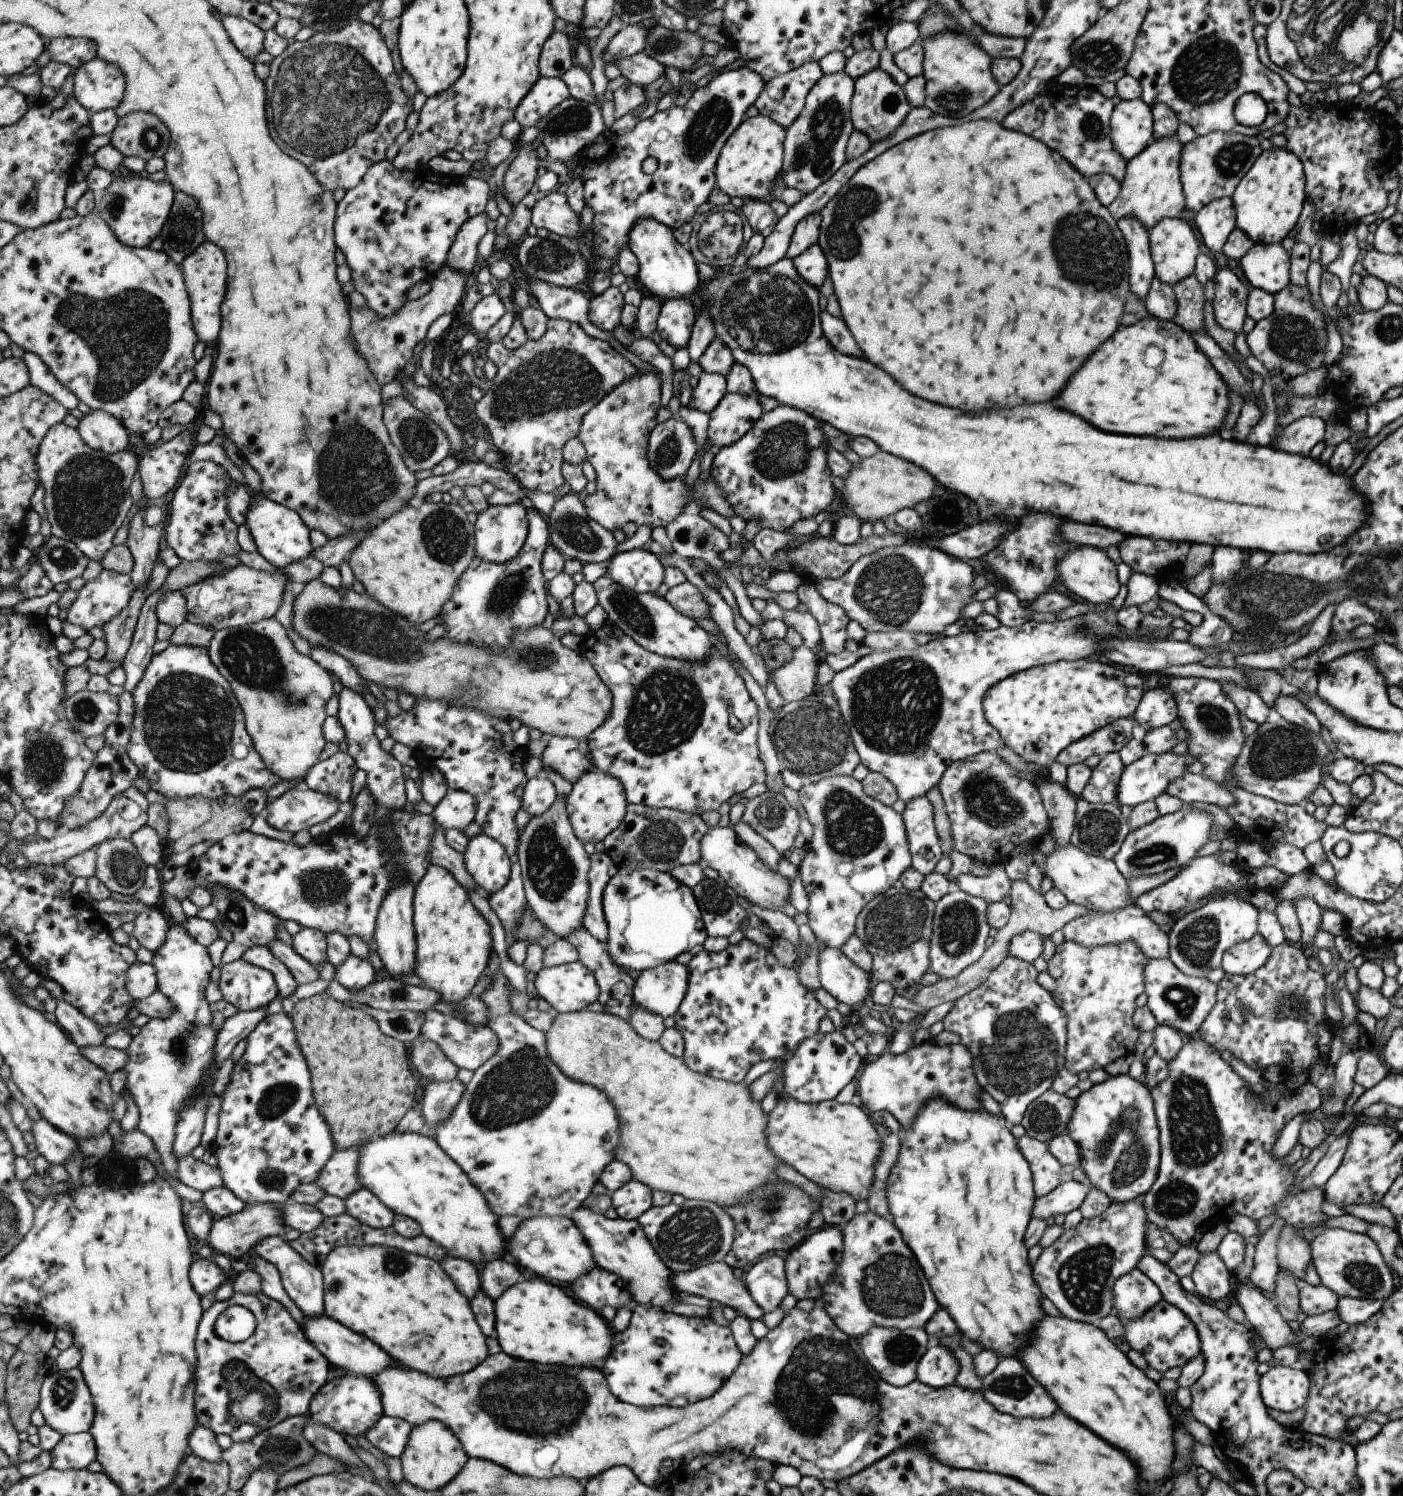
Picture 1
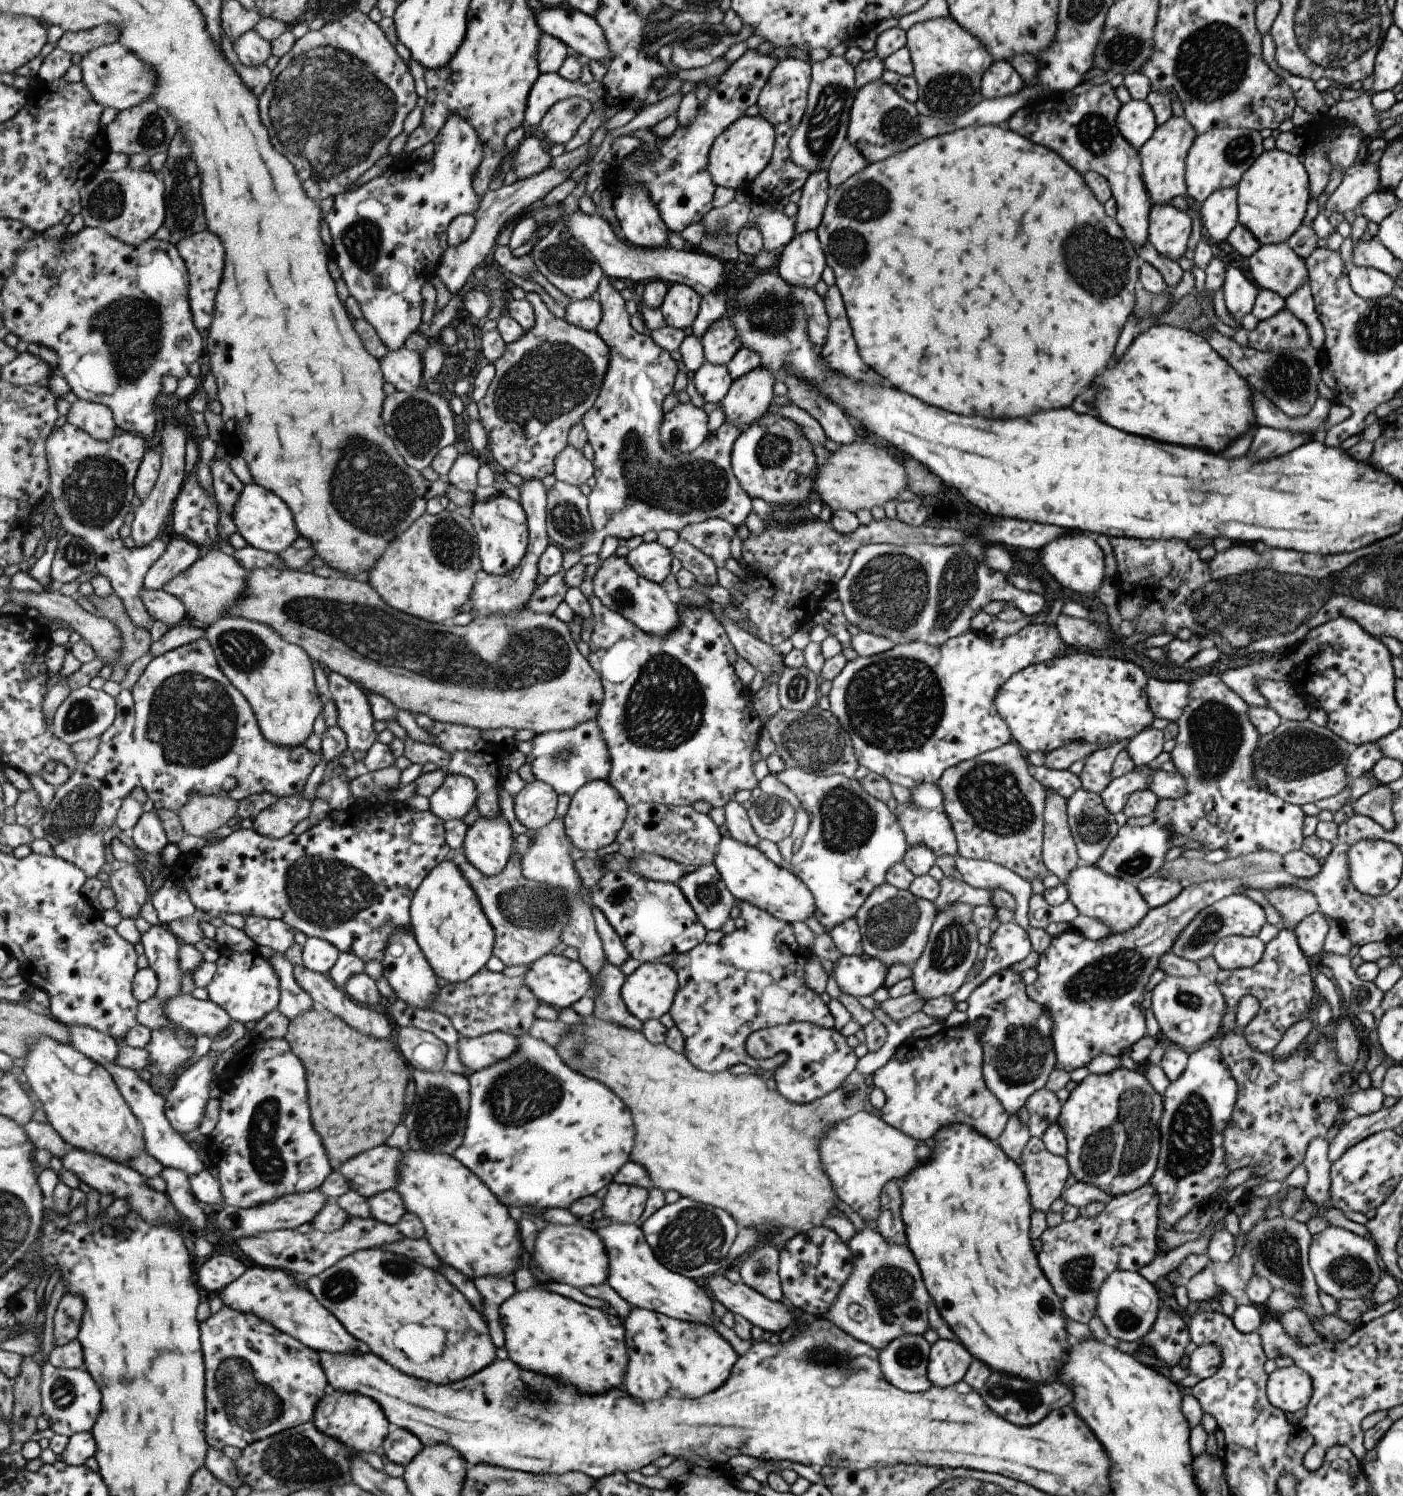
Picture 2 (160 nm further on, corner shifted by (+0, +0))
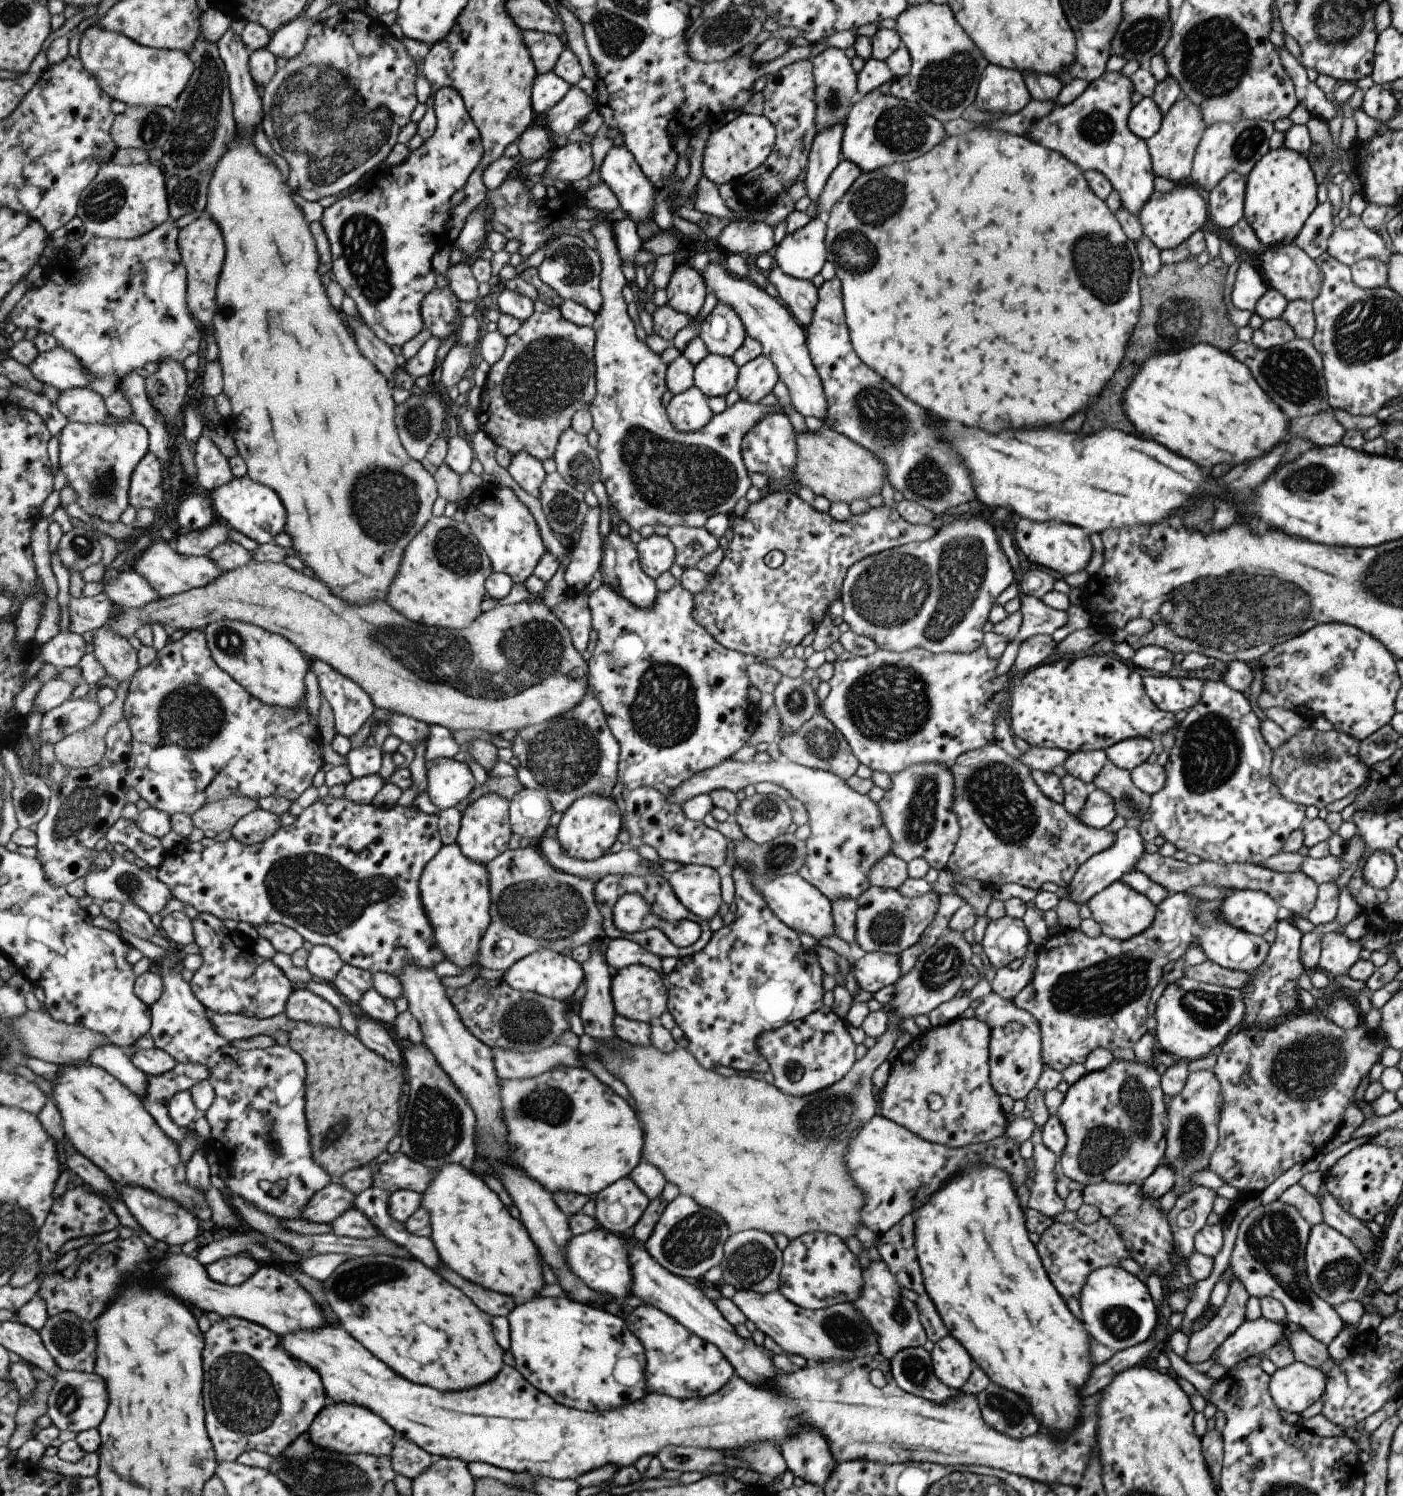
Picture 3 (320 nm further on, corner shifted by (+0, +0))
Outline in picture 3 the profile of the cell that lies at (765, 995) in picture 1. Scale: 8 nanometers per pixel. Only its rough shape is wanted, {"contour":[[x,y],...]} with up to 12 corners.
{"contour":[[739,865],[736,916],[666,974],[704,1069],[823,1006],[815,951]]}

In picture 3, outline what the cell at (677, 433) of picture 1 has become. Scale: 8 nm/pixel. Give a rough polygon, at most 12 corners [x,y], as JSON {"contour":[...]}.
{"contour":[[695,385],[666,404],[676,431],[698,431],[714,415]]}

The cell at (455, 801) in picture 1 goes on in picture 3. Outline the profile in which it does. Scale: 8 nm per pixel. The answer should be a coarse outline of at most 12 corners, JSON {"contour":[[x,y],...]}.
{"contour":[[453,757],[427,761],[427,791],[441,811],[480,784],[480,772]]}

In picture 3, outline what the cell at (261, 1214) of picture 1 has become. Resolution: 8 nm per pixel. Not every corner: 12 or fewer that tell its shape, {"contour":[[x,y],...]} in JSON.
{"contour":[[337,1181],[317,1192],[302,1218],[334,1223],[357,1194]]}

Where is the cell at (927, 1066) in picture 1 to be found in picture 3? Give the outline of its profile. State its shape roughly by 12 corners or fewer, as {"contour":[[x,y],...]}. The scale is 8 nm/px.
{"contour":[[930,1027],[898,1051],[881,1116],[946,1147],[1006,1130],[989,1027]]}

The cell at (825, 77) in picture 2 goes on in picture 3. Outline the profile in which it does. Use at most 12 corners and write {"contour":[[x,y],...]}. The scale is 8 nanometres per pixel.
{"contour":[[841,49],[811,60],[816,132],[845,118],[856,73]]}

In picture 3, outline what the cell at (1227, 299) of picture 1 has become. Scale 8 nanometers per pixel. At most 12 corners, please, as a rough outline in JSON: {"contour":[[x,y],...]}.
{"contour":[[1240,262],[1230,293],[1231,304],[1254,312],[1269,288],[1261,274]]}

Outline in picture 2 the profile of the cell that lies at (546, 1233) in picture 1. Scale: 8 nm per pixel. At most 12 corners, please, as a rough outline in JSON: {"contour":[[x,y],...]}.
{"contour":[[579,1222],[540,1226],[533,1259],[577,1289],[609,1278],[606,1244]]}

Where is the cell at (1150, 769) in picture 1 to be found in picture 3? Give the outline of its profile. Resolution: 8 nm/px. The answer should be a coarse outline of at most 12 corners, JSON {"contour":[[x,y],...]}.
{"contour":[[1093,788],[1078,820],[1106,828],[1115,816],[1109,796]]}

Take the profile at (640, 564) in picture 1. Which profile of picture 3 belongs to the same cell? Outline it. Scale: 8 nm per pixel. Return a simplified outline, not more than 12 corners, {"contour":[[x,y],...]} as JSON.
{"contour":[[667,536],[637,543],[640,567],[653,579],[674,563]]}

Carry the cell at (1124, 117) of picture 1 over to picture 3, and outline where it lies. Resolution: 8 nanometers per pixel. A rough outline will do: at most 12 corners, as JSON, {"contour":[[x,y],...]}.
{"contour":[[1151,97],[1131,107],[1128,129],[1146,141],[1159,130],[1161,112]]}

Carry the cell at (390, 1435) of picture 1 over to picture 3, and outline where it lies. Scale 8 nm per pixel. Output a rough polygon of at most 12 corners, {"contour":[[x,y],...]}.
{"contour":[[396,1439],[392,1463],[397,1475],[415,1480],[433,1456],[407,1439]]}

